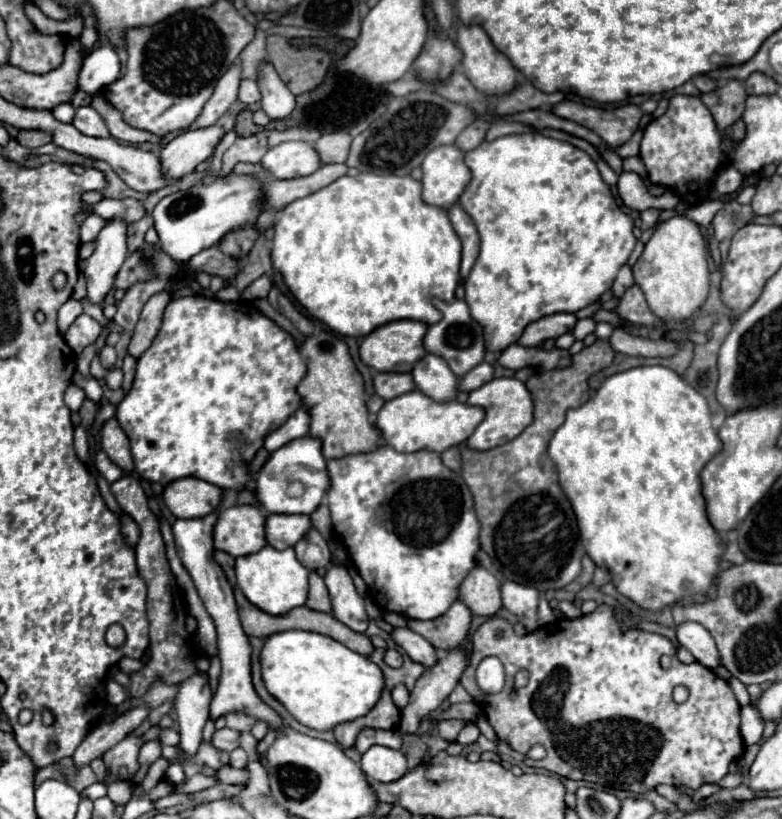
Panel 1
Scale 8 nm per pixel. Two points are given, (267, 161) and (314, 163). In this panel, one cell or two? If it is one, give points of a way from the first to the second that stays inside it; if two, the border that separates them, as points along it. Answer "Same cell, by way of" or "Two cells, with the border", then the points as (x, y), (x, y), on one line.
Same cell, by way of (290, 157)

